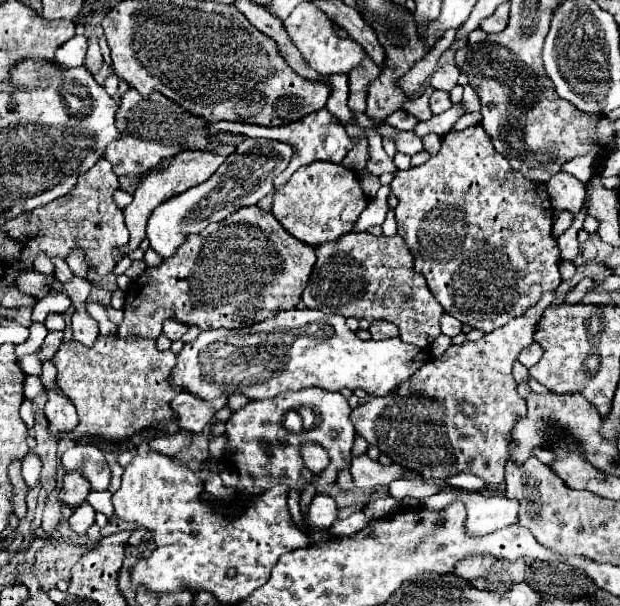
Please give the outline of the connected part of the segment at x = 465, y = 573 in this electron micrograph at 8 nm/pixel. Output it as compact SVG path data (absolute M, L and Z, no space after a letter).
M480 557L480 559L464 559L458 567L456 567L456 571L454 571L454 575L456 577L460 577L460 579L464 579L464 581L474 581L474 579L478 579L478 577L482 577L486 571L488 571L488 567L494 563L494 557Z

